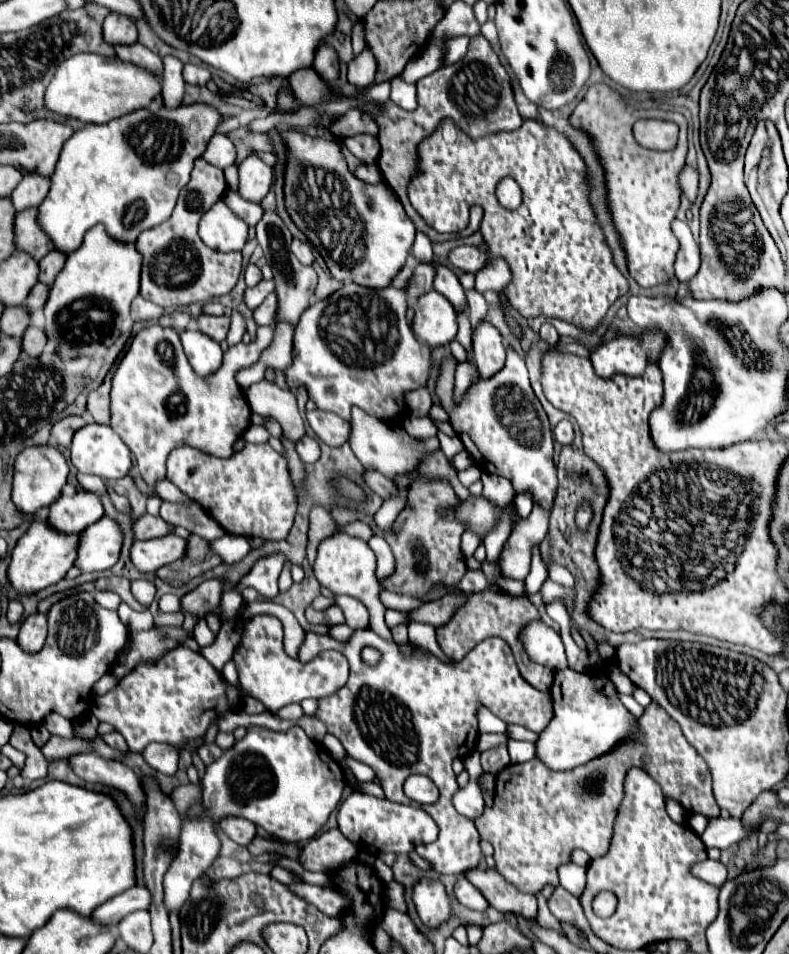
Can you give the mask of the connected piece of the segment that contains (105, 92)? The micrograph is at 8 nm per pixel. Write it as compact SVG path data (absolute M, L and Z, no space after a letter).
M79 53L65 59L47 87L45 105L65 117L75 117L85 123L109 123L125 113L149 107L161 93L161 81L147 69L117 57L103 57L95 53Z

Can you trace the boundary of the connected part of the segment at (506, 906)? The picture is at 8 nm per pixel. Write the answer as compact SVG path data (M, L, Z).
M473 867L465 871L465 879L471 881L501 913L515 913L525 919L533 919L537 915L537 899L535 895L521 893L513 885L509 885L495 869L479 869Z

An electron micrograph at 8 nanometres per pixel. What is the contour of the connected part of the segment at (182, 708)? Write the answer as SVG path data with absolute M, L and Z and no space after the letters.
M177 647L169 651L163 659L157 661L157 665L139 665L129 673L125 679L121 679L109 693L93 699L93 713L99 721L111 723L127 741L131 753L143 753L147 743L171 743L181 745L189 739L203 737L209 723L215 721L223 711L227 709L239 709L241 697L235 687L231 687L221 673L217 673L213 666L199 653L187 647Z

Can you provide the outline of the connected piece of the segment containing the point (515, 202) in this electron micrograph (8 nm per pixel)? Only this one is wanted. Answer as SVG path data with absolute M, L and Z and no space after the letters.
M505 177L497 185L497 199L505 209L517 209L521 205L521 189L519 189L519 185L511 177Z

